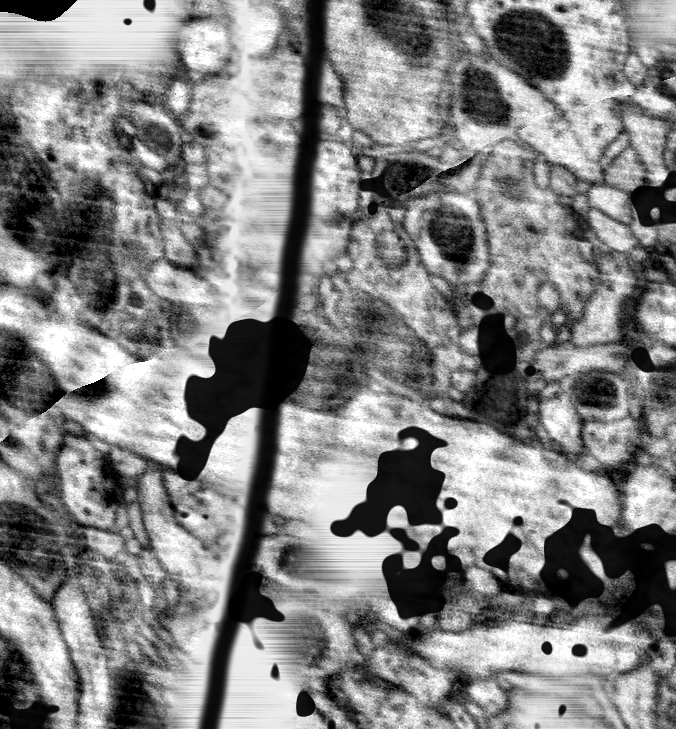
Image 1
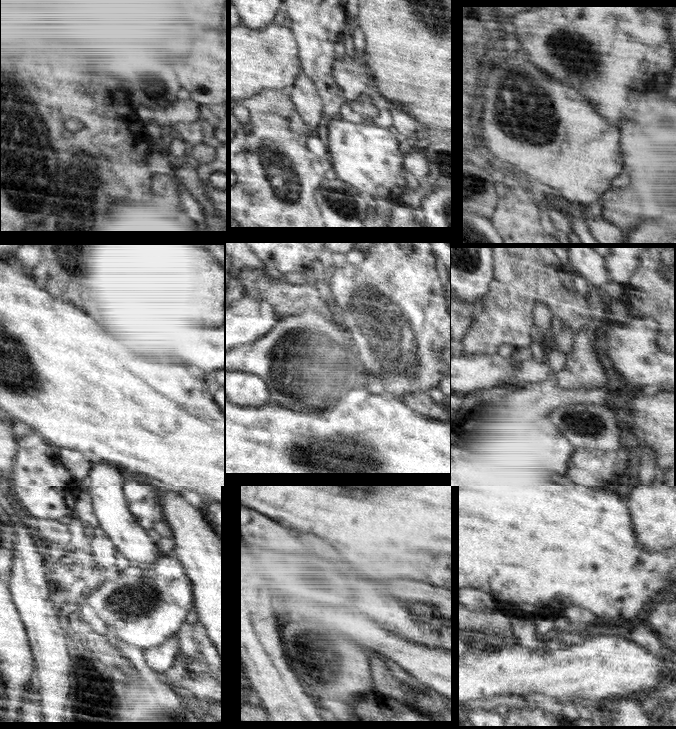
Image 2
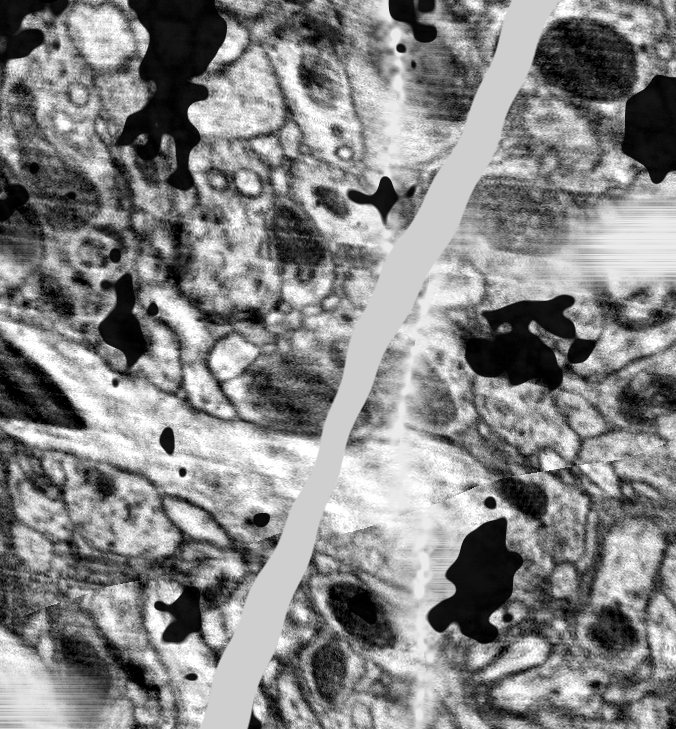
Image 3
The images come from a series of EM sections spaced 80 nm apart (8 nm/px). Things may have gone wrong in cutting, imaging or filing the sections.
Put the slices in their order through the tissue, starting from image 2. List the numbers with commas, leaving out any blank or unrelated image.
2, 1, 3

